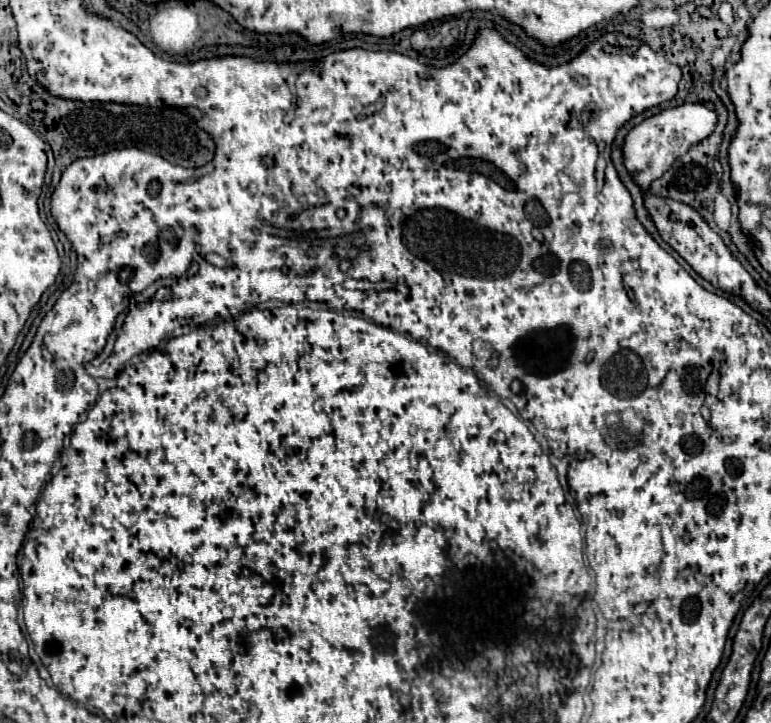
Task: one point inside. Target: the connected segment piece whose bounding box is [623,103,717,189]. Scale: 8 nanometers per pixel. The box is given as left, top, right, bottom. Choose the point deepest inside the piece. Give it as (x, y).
(653, 146)

